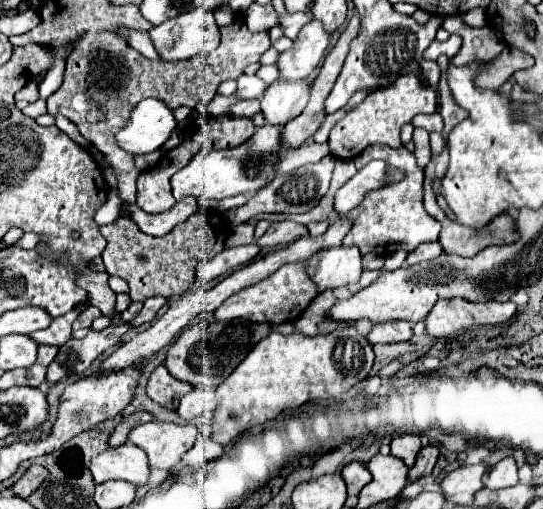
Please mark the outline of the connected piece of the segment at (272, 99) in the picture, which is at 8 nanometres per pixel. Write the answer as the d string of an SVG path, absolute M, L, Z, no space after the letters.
M283 79L273 81L265 95L261 97L261 111L271 125L285 125L289 119L297 117L309 101L311 83L299 79L297 83L287 83Z

